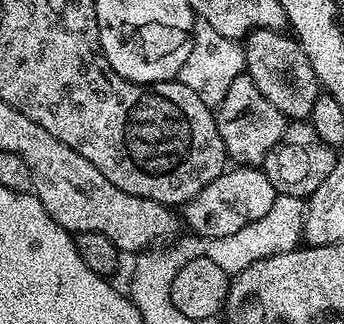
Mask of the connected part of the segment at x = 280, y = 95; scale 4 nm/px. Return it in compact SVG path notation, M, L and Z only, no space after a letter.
M257 27L255 31L248 32L243 40L244 69L258 85L258 93L274 105L288 121L307 120L310 109L314 109L314 101L321 95L322 88L316 79L314 69L291 34L284 31L271 31Z

